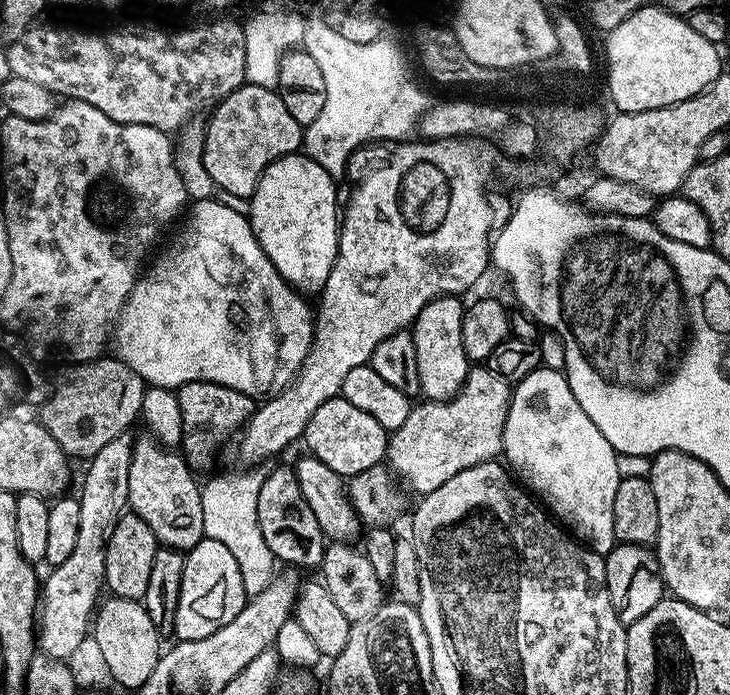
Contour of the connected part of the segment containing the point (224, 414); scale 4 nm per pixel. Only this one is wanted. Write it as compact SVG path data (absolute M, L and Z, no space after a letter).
M195 380L183 384L176 392L178 406L182 408L182 438L180 448L185 460L193 469L204 468L212 460L216 447L228 435L239 433L254 411L252 397L233 388L227 388L214 382Z

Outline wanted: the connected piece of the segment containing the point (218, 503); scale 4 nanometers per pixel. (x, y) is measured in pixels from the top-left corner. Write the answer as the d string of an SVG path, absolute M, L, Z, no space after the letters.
M248 466L245 472L236 472L233 476L216 476L213 480L203 481L200 484L202 498L202 526L207 539L222 542L230 554L234 554L234 562L238 562L238 571L242 574L242 586L245 597L257 596L272 580L278 568L276 555L266 546L266 538L262 538L262 530L258 526L258 490L262 490L262 482L268 477L269 469L264 466Z

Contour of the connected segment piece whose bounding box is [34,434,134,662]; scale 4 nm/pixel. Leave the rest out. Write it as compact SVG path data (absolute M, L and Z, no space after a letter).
M125 434L114 438L114 442L102 446L102 450L98 450L98 454L87 461L88 469L84 472L84 481L78 491L80 516L74 550L66 562L55 565L45 580L43 577L38 592L38 627L34 639L39 651L51 660L71 661L71 656L83 646L84 640L86 644L90 621L102 596L108 533L128 508L128 478L134 443L133 437L130 437Z

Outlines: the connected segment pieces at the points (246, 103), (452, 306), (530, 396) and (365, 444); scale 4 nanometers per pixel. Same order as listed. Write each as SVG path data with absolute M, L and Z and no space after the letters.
M245 82L219 101L211 112L212 117L206 120L204 165L220 192L251 198L260 175L275 160L301 151L302 126L286 110L279 91Z
M440 296L431 300L418 314L410 329L418 350L420 391L430 400L448 400L457 396L466 382L470 361L462 344L462 318L466 307L460 296Z
M541 366L526 374L526 378L515 381L504 427L503 459L509 469L520 471L519 483L529 493L539 497L547 511L569 533L574 534L575 539L603 557L609 556L617 543L614 534L614 494L622 479L618 474L617 455L610 442L602 438L602 430L598 430L598 426L586 418L586 410L578 406L578 398L574 398L563 371L555 372Z
M342 395L330 398L330 402L322 402L318 410L314 410L314 418L306 422L306 430L302 437L307 451L316 456L330 470L334 470L340 476L351 478L357 476L362 470L370 470L370 466L381 463L388 455L389 433L370 414L358 410Z

